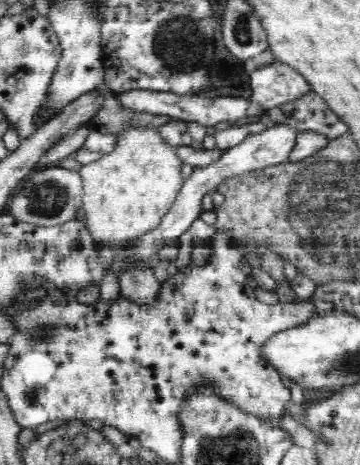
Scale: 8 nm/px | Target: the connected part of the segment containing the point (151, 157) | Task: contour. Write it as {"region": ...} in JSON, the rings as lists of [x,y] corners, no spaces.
{"region":[[[128,127],[116,133],[115,149],[100,160],[83,165],[79,174],[83,179],[83,212],[85,226],[96,243],[117,249],[126,249],[135,238],[153,230],[172,207],[183,184],[180,169],[183,165],[176,146],[166,143],[157,128],[138,129]]]}

